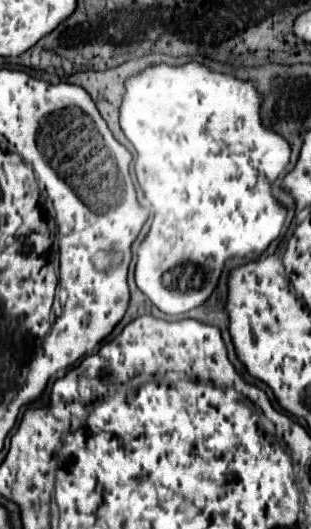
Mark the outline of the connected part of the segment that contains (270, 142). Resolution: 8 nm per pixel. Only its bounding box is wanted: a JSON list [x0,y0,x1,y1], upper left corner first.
[120,62,291,316]

